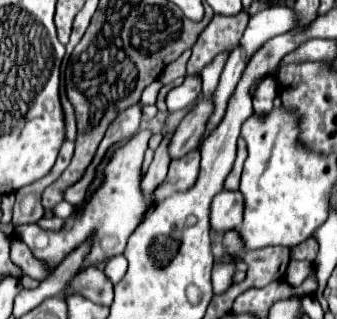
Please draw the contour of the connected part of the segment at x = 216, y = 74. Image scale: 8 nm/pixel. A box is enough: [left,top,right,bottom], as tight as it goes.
[202,52,228,96]

